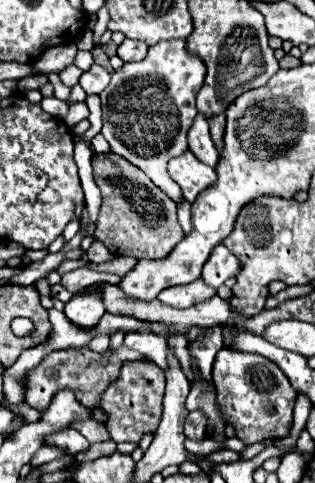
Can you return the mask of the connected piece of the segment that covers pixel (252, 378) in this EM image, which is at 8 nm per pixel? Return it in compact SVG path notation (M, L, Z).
M222 348L212 366L212 382L216 386L218 404L226 422L236 428L236 436L246 444L266 438L284 438L292 428L296 392L284 372L268 358Z

